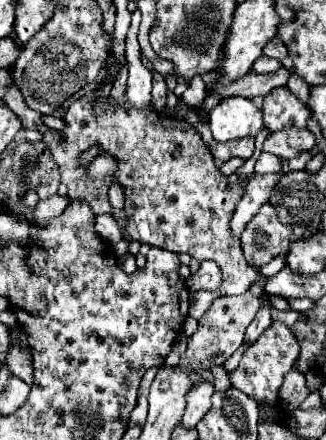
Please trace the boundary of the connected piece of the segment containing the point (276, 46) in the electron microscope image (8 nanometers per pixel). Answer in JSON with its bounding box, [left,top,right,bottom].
[263,39,287,61]

